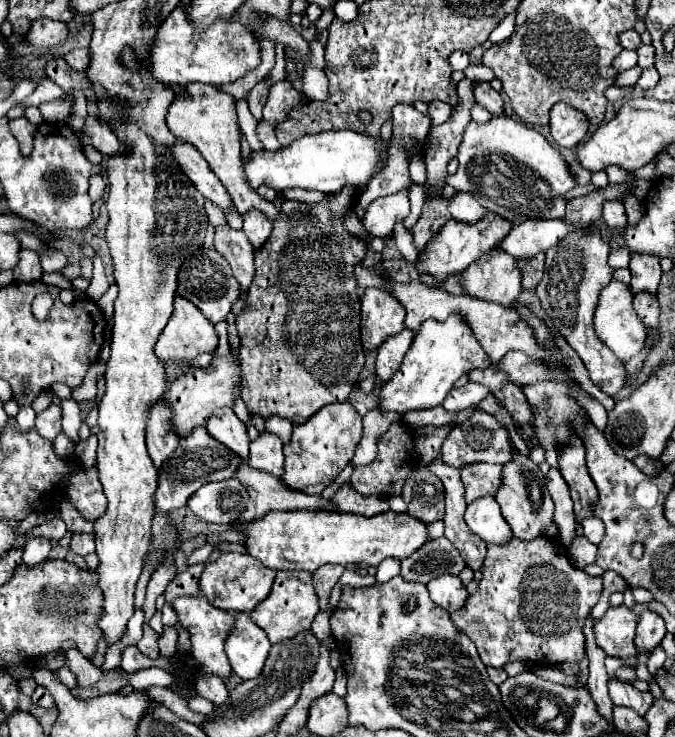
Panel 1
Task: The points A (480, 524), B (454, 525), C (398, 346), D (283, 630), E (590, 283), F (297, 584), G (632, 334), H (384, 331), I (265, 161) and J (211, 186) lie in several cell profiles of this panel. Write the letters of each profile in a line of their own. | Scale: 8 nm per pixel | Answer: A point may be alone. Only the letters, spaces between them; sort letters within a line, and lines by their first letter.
A
B
C
D F
E
G
H
I
J

